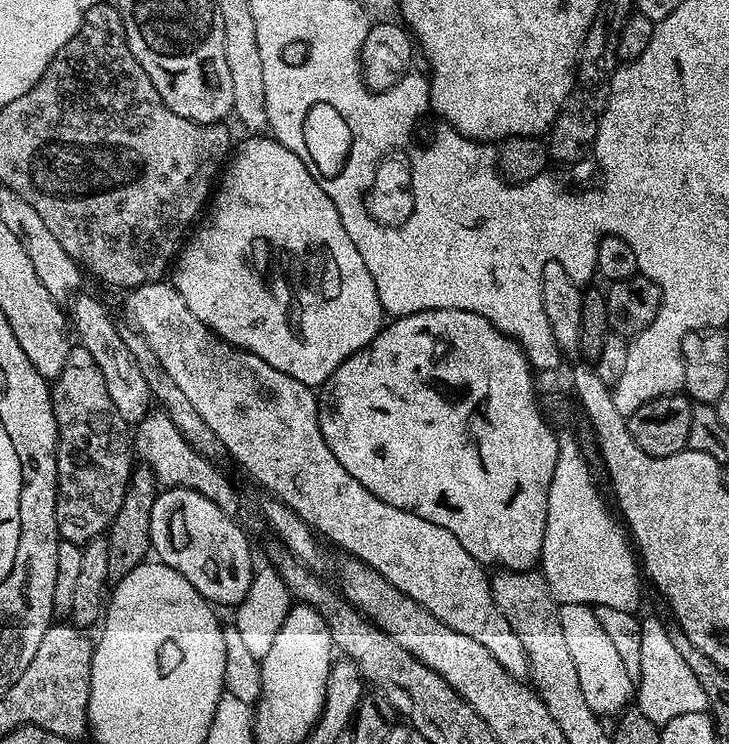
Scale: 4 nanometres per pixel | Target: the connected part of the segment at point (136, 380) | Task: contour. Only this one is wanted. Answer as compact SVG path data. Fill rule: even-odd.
M77 295L71 301L73 312L70 312L70 324L74 329L75 339L79 347L90 350L90 358L98 362L98 370L102 370L102 378L106 378L106 390L110 390L110 402L114 402L118 414L122 414L122 418L129 422L139 422L148 415L148 403L152 404L154 400L147 388L146 379L142 376L134 355L130 354L125 342L122 342L120 328L112 321L103 302L84 295Z

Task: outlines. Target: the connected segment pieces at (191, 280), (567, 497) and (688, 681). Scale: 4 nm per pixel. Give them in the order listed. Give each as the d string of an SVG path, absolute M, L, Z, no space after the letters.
M252 134L247 138L249 140L241 142L240 149L238 149L239 144L235 149L236 157L234 152L231 159L227 161L215 185L214 195L207 205L206 215L199 221L200 229L198 224L195 231L187 237L183 247L179 249L178 259L174 264L174 272L176 268L174 287L178 290L178 294L182 294L186 306L190 306L190 314L194 314L198 322L207 326L209 332L221 336L228 344L245 348L250 354L262 358L262 362L270 362L274 370L282 370L282 374L290 374L290 378L298 382L319 386L327 382L330 374L334 374L334 370L338 370L338 366L342 366L346 358L365 348L378 335L386 323L386 313L378 298L374 278L370 278L370 270L366 270L366 262L362 262L362 254L358 254L358 246L350 242L350 234L346 234L346 226L342 226L342 218L334 202L330 202L322 186L318 186L318 182L310 174L310 170L306 170L302 160L290 150L286 150L286 146L282 146L275 138L269 138L264 134Z
M564 430L556 437L558 442L558 466L554 466L554 478L548 487L548 513L546 514L546 534L542 542L542 550L540 551L539 567L542 569L544 581L548 584L548 589L553 598L556 599L557 605L561 604L591 604L593 608L601 608L602 606L610 606L610 610L624 610L626 612L635 613L636 607L640 604L640 576L642 580L642 568L638 563L637 553L634 551L633 545L630 543L629 537L626 535L625 529L618 523L617 517L608 513L608 508L604 505L604 496L600 493L600 488L596 485L596 480L592 477L592 468L588 465L588 460L584 457L582 449L576 445L576 440L571 436L571 431Z
M646 618L640 620L640 649L642 662L634 700L643 716L650 718L650 722L657 726L663 726L678 718L678 714L708 712L706 693L702 690L698 678L694 678L690 666L686 666L682 654L678 654L674 642L670 642L665 621Z

